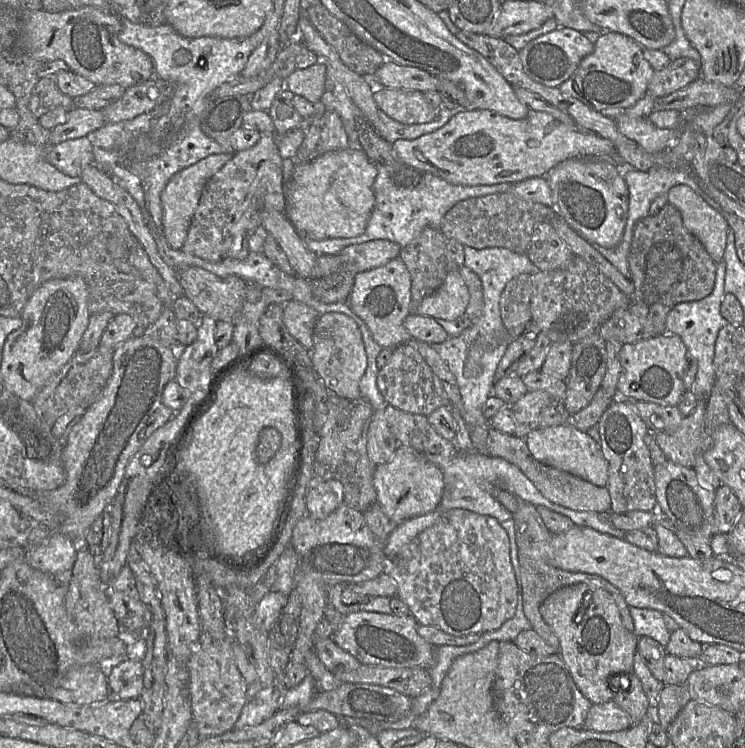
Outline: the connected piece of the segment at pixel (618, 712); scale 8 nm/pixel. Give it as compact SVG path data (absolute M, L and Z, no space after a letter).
M613 700L603 704L592 704L584 724L584 729L595 732L618 732L632 726L630 716Z

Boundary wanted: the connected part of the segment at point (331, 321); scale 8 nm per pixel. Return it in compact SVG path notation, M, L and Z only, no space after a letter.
M337 312L319 316L310 353L314 369L328 389L351 402L362 397L359 382L367 368L367 355L362 334L352 318Z

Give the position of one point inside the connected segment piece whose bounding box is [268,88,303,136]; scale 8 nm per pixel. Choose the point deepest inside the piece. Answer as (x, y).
(284, 116)

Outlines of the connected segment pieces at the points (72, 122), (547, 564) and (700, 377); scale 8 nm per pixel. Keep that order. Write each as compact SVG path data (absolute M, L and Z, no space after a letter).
M73 107L68 111L66 122L51 131L50 146L85 137L105 124L106 119L102 110Z
M517 499L519 508L513 513L515 538L518 548L518 561L521 575L523 612L530 622L532 629L559 654L559 640L551 628L543 621L540 615L540 605L556 590L578 583L589 583L608 591L618 607L623 626L633 632L633 620L630 616L629 606L626 604L622 593L608 581L598 575L582 572L569 572L554 566L554 552L551 541L552 533L547 529L542 518L536 510L536 506Z
M723 260L716 263L715 283L710 295L702 300L681 302L675 305L667 315L666 332L678 335L683 341L690 358L697 362L697 373L691 391L699 400L706 401L711 393L715 381L713 358L715 342L721 328L729 324L720 313L721 302L726 294L724 291L724 278L726 264Z

